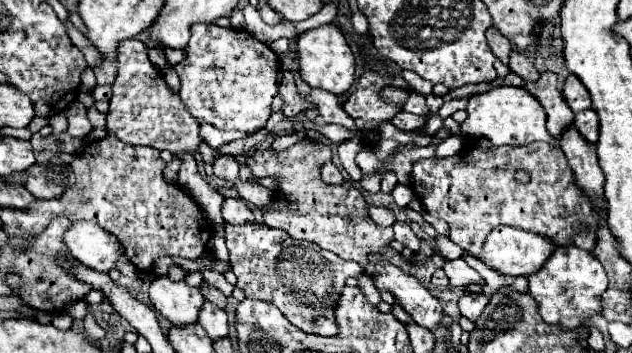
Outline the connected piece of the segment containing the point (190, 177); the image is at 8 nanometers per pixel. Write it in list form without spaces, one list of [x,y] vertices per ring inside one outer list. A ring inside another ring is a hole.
[[[180,155],[178,157],[182,161],[182,167],[180,167],[180,173],[178,173],[178,183],[180,187],[202,207],[206,219],[212,223],[212,225],[222,225],[224,219],[220,215],[220,207],[224,203],[224,197],[212,189],[200,175],[198,175],[198,169],[196,169],[196,161],[192,155]]]

